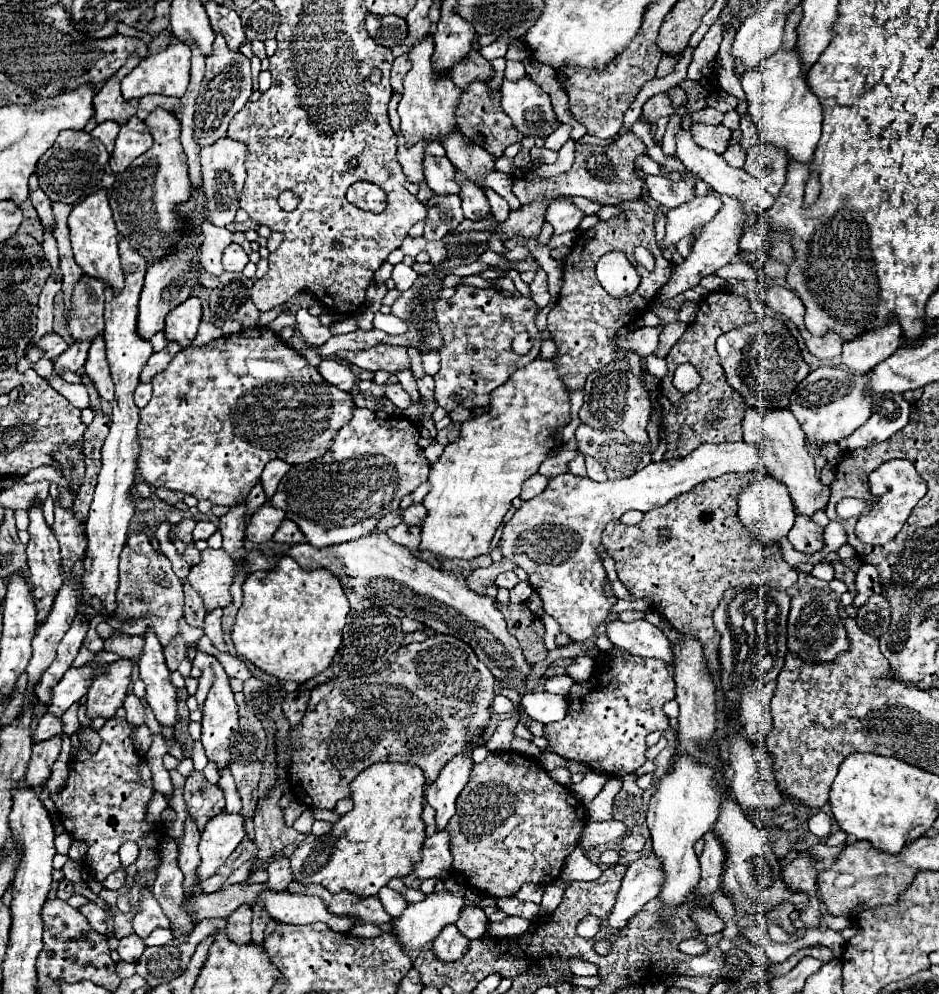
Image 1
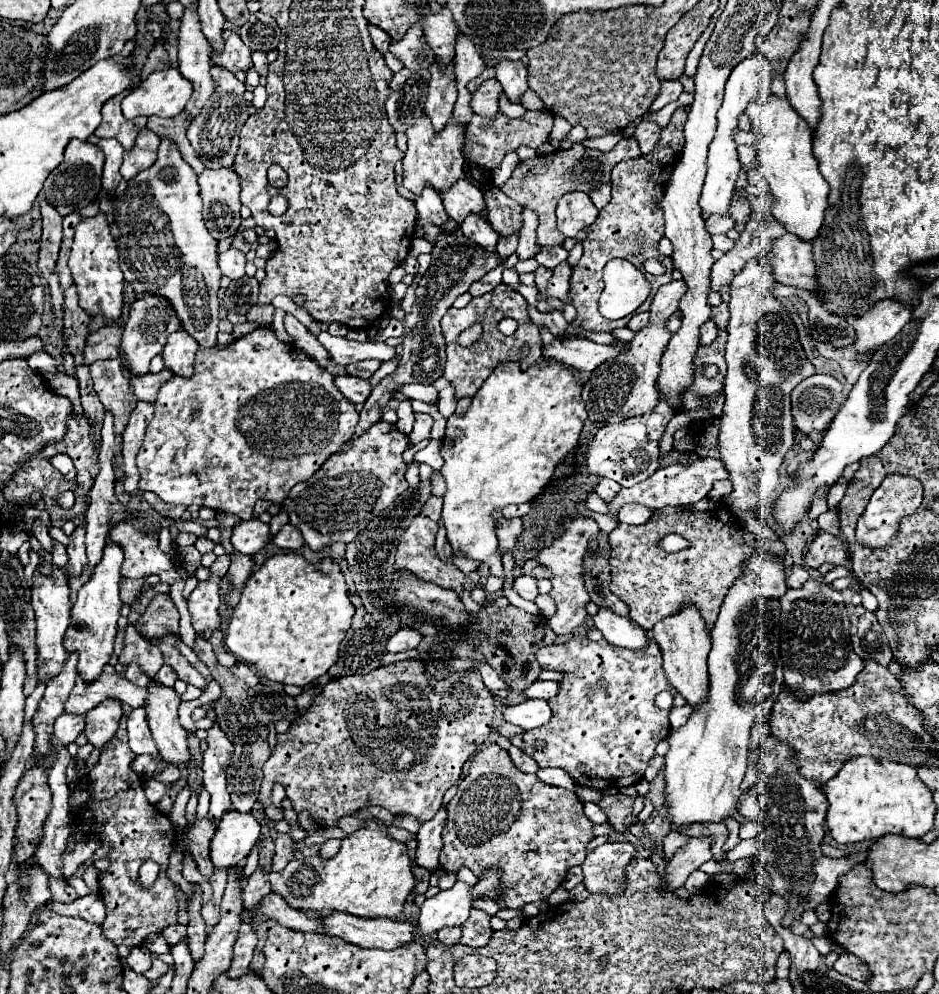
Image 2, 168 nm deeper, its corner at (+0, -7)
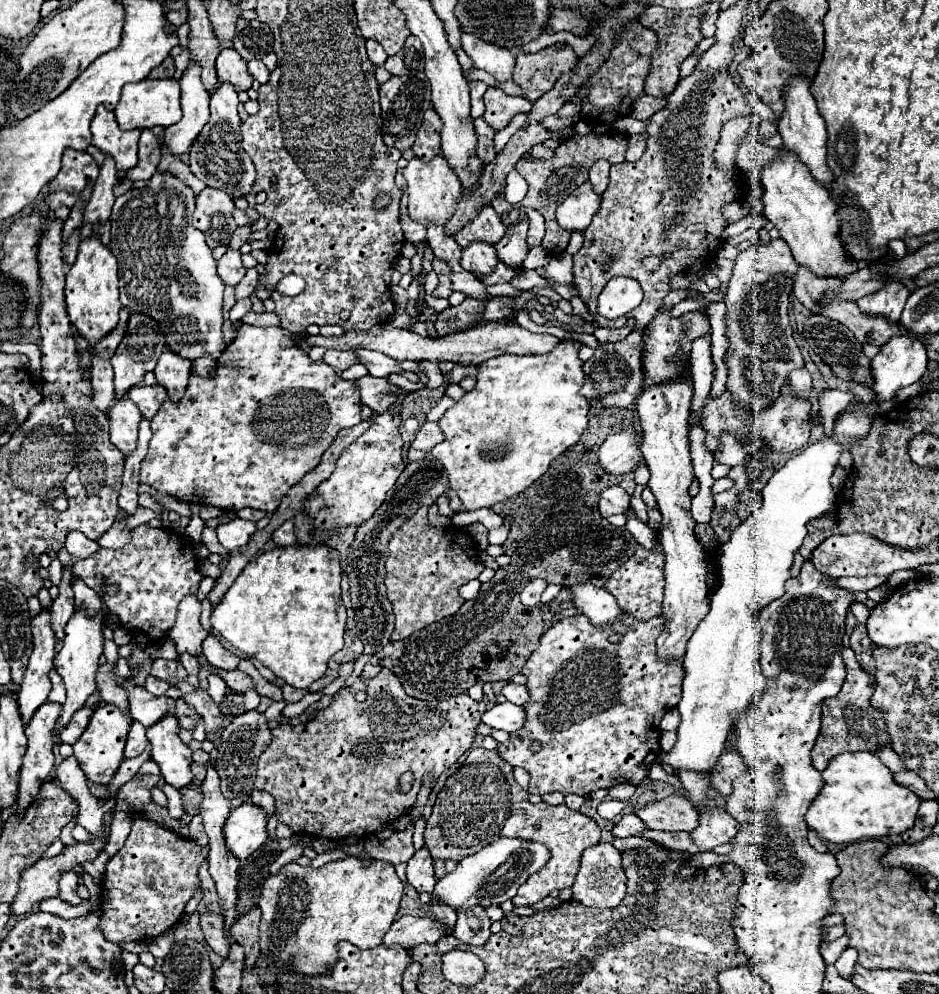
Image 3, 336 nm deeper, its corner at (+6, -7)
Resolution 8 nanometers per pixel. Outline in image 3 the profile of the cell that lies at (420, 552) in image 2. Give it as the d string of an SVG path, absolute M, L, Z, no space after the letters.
M422 506L394 532L388 548L390 556L386 560L384 584L396 616L392 640L404 640L428 624L456 614L464 604L464 600L458 596L458 588L468 580L478 578L478 574L484 570L484 566L478 562L472 538L458 528L440 532L430 526L426 506Z

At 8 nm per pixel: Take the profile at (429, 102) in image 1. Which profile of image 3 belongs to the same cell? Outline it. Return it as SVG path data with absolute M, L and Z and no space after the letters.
M436 154L436 158L432 158L432 162L422 162L420 158L412 158L412 160L408 160L402 174L408 182L408 190L406 190L408 192L408 214L424 226L430 222L446 224L456 210L456 204L458 204L458 198L462 192L462 184L458 180L456 172L450 168L444 154Z

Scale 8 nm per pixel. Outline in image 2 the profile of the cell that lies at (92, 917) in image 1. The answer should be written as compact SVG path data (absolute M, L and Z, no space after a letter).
M94 892L74 900L70 904L50 902L50 908L62 916L78 916L78 918L84 918L88 922L98 922L98 924L104 922L104 914L106 914L100 894L94 894Z

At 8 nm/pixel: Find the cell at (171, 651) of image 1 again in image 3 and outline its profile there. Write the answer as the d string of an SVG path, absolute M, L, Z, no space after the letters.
M148 676L144 686L146 686L146 690L148 690L150 694L154 694L154 696L162 696L162 694L170 688L166 680L160 680L160 678L154 678L154 676Z

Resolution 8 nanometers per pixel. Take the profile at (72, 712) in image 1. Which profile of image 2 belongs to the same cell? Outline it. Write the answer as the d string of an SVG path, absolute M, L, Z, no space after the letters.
M60 748L54 758L50 776L48 776L48 784L50 784L50 790L54 796L52 812L44 826L44 838L34 854L38 860L38 866L46 874L50 874L52 878L58 878L58 880L66 880L62 874L62 854L66 852L66 840L72 834L70 816L68 816L70 814L70 806L68 806L70 788L64 778L68 762L70 762L68 750Z

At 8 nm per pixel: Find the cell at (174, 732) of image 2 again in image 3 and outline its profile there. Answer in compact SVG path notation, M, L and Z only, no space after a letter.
M172 714L160 718L148 728L152 744L152 760L158 764L164 780L174 788L184 788L192 782L192 750L178 736L178 720Z

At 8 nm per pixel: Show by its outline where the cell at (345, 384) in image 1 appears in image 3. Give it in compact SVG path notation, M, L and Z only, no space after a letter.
M366 374L366 376L356 380L356 386L360 390L362 404L370 406L378 414L386 412L388 406L396 400L396 396L394 396L396 386L388 384L384 378L374 378L374 376Z

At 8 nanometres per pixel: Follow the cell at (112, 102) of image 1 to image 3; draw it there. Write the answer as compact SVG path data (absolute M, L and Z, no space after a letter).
M98 106L92 120L92 144L116 160L120 172L126 172L138 162L138 136L142 130L120 130L114 112L106 106Z

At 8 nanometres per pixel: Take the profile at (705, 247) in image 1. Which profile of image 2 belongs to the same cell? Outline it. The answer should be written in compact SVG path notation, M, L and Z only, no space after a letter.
M672 280L660 286L652 300L650 322L630 342L618 342L618 340L610 342L614 346L620 346L620 354L596 366L596 370L592 370L582 390L582 400L586 404L586 412L592 422L612 424L612 422L622 422L626 418L654 410L654 406L658 404L656 378L660 374L660 358L662 358L662 352L666 350L666 342L672 336L666 328L666 322L678 310L678 302L684 292L686 292L684 280L678 280L678 282Z

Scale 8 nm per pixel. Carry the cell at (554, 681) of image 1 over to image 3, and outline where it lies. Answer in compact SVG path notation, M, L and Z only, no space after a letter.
M508 682L502 688L502 694L506 696L508 702L518 704L518 706L522 706L524 702L528 702L528 688L526 686L520 686L520 684L514 684L514 682Z

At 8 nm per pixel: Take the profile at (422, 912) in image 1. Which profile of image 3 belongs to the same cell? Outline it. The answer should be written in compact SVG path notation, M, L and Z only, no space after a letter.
M500 838L488 844L484 850L466 856L462 862L458 862L454 872L446 874L442 880L436 882L436 888L430 894L430 898L448 904L454 910L462 908L468 910L476 904L484 908L498 906L504 900L514 898L516 890L528 880L528 876L548 862L548 856L550 856L548 848L542 846L540 842L528 842L520 838Z

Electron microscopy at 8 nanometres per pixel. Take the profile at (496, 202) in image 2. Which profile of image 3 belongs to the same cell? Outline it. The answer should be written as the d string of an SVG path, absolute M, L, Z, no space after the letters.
M522 218L518 224L510 226L504 234L504 238L500 238L500 242L494 246L496 254L502 262L506 262L512 268L520 268L522 260L528 252L528 244L526 244L526 230L528 230L528 218Z

